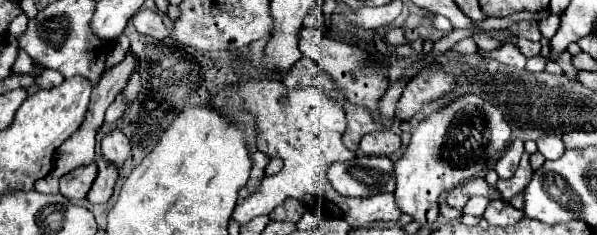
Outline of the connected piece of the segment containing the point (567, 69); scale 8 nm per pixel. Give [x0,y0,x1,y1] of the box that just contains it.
[558,52,580,80]

